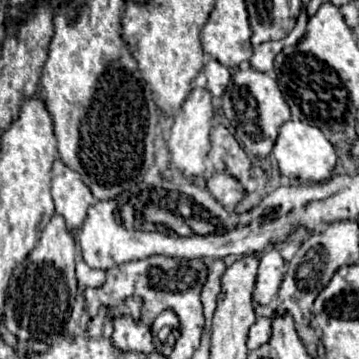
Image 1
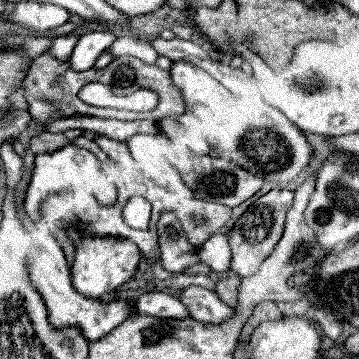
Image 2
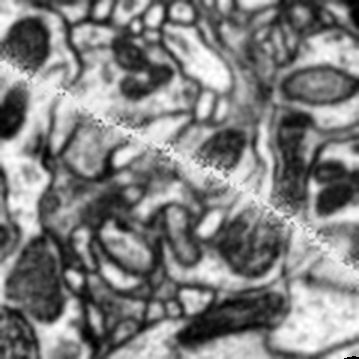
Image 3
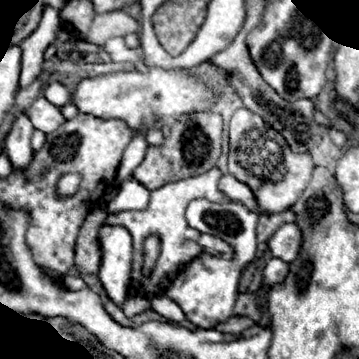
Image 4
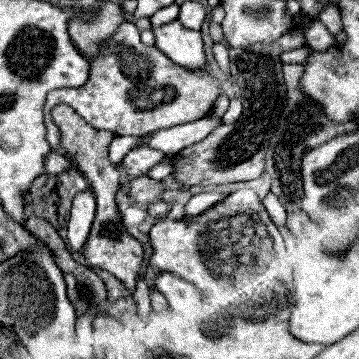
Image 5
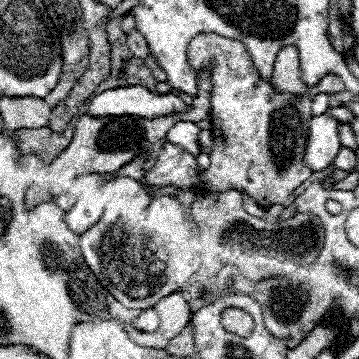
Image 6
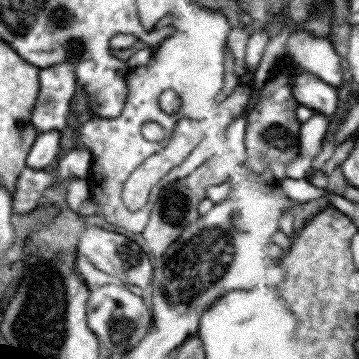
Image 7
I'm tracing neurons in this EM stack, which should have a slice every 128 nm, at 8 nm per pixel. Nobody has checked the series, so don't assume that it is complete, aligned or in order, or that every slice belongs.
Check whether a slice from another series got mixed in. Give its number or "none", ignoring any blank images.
1

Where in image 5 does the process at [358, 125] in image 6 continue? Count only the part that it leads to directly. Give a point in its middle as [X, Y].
[149, 4]

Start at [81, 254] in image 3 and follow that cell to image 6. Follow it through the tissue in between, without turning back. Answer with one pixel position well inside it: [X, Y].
[129, 100]

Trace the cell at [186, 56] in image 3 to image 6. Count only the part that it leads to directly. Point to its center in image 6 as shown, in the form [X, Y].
[323, 146]

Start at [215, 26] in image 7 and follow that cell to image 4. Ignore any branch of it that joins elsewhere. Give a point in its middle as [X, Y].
[116, 260]

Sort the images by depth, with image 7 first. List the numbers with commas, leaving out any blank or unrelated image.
7, 2, 4, 3, 5, 6

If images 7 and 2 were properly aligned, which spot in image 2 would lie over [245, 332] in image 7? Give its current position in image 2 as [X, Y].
[313, 87]

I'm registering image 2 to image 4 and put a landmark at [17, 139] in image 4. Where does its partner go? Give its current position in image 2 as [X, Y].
[111, 31]

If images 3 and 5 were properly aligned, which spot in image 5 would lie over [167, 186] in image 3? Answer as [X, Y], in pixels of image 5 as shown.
[145, 188]

